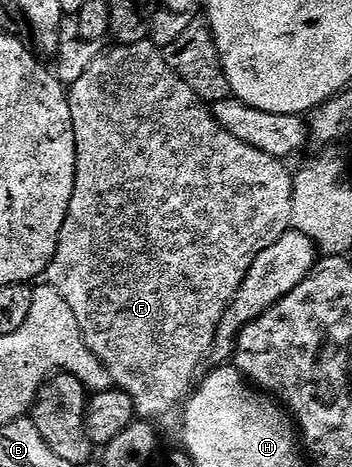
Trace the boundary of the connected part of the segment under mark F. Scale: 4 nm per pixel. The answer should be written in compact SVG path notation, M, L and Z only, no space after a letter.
M148 38L138 43L117 45L114 48L114 51L112 49L106 50L104 54L92 61L87 71L79 78L79 81L75 81L73 86L68 88L71 121L75 129L75 149L77 150L75 193L71 193L71 205L67 209L67 217L63 221L63 229L59 233L55 257L49 263L49 268L45 270L44 278L47 280L48 286L53 287L55 293L59 293L59 297L63 297L63 301L67 301L67 305L71 305L71 313L75 313L75 321L79 321L79 329L81 330L81 336L85 338L87 349L91 349L91 353L105 366L107 373L113 378L113 387L118 391L122 391L129 398L136 418L141 421L158 421L157 419L165 419L168 415L175 414L176 411L178 414L179 408L188 400L191 392L194 390L195 380L198 378L197 370L200 369L201 362L202 365L206 362L209 349L212 342L215 341L215 333L217 328L219 328L220 318L223 317L224 311L228 309L228 305L235 297L235 293L243 283L243 279L247 277L247 271L250 269L252 262L259 256L259 253L262 253L263 249L267 249L269 245L274 245L275 241L279 240L279 237L283 237L286 231L292 228L293 175L291 171L285 168L286 164L282 160L271 157L267 153L259 153L259 149L255 149L251 145L239 141L239 137L227 133L227 129L223 129L223 125L217 123L212 110L193 92L191 85L187 85L187 81L183 81L169 68L162 48L156 47Z

